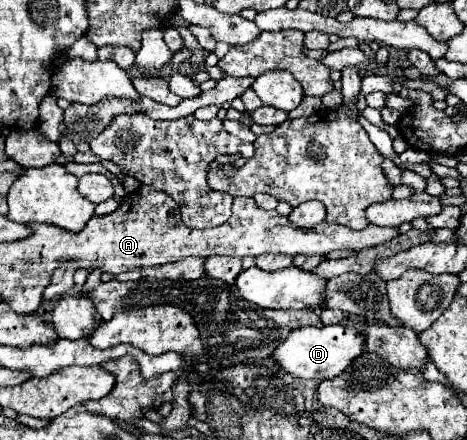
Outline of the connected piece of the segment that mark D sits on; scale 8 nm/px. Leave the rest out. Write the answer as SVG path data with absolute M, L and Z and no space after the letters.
M344 325L302 327L302 329L294 329L288 335L288 339L278 345L278 349L272 355L272 361L276 361L282 369L286 369L292 377L324 381L344 373L344 369L348 369L352 361L364 353L364 343L366 343L364 335L352 327L344 327Z

